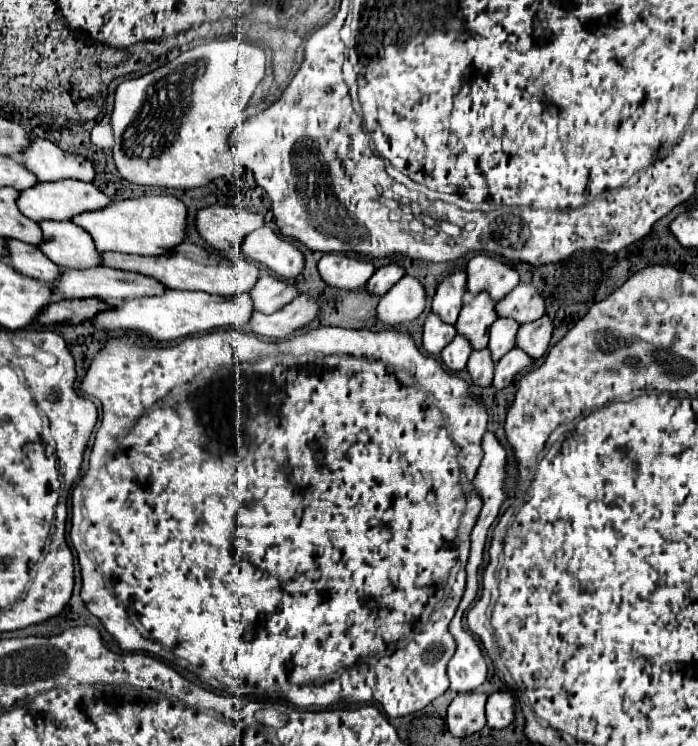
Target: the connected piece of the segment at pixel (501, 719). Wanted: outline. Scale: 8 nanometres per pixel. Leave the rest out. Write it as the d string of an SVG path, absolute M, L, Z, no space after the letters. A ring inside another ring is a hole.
M510 691L492 693L486 703L486 717L490 729L506 729L514 721L514 695Z

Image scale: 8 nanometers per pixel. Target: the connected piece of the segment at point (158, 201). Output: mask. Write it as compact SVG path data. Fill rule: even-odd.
M152 195L126 201L114 201L96 213L82 213L72 221L86 229L98 251L116 251L126 255L162 255L186 239L186 205L172 195Z

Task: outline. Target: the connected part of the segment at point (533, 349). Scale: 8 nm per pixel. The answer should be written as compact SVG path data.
M548 315L532 321L532 323L524 323L518 331L516 337L516 347L524 349L526 353L530 353L530 357L540 359L552 339L552 331L554 331L554 323Z

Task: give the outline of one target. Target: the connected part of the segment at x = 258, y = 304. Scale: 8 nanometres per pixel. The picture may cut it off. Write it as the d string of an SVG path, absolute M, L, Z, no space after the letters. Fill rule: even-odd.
M262 275L250 297L254 301L256 311L274 313L298 297L298 287L290 281L282 281L272 275Z

